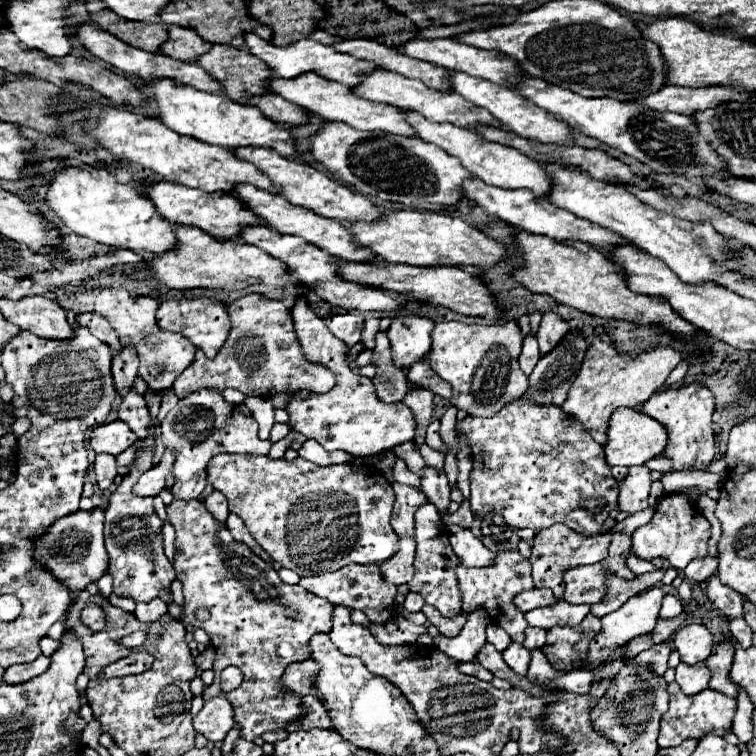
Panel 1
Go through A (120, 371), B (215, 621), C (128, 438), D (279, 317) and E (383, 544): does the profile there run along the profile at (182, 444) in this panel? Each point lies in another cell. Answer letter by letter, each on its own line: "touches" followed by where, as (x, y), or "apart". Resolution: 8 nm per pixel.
A: apart
B: touches (186, 499)
C: apart
D: touches (199, 389)
E: touches (231, 453)

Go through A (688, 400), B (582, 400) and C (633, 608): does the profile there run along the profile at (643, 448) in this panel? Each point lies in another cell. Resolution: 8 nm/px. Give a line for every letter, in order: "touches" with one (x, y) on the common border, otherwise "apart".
A: touches (659, 423)
B: touches (611, 416)
C: apart

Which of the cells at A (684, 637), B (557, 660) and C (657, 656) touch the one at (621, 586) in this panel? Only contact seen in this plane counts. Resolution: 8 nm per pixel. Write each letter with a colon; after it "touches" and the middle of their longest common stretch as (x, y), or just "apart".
A: apart
B: touches (595, 615)
C: apart

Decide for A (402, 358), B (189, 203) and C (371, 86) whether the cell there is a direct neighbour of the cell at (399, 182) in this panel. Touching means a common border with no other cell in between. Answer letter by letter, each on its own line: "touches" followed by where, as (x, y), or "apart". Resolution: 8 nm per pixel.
A: apart
B: apart
C: apart

